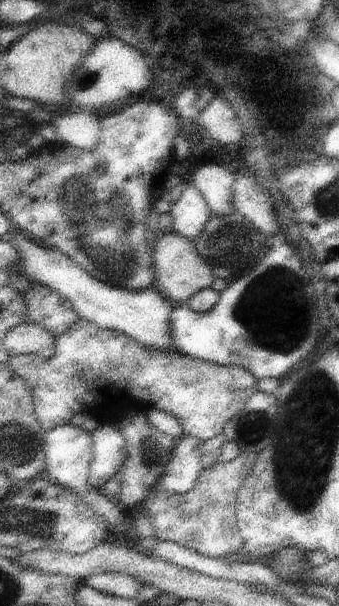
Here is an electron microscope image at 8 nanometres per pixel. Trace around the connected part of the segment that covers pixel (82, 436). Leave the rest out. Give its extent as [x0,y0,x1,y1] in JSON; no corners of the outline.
[45,423,133,533]

